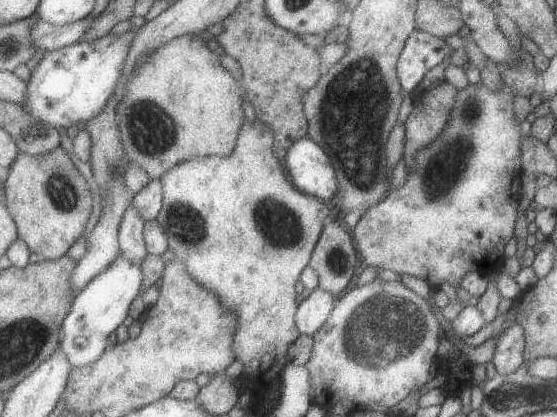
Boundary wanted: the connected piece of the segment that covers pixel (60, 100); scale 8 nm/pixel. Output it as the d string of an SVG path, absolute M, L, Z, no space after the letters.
M134 27L129 33L122 36L110 33L102 38L80 41L61 49L45 52L44 58L33 70L31 79L27 81L29 89L24 107L28 114L31 114L31 117L39 123L56 127L59 131L63 130L67 133L73 126L85 123L88 126L88 123L98 118L108 108L111 99L117 96L132 45L140 31L140 27Z

